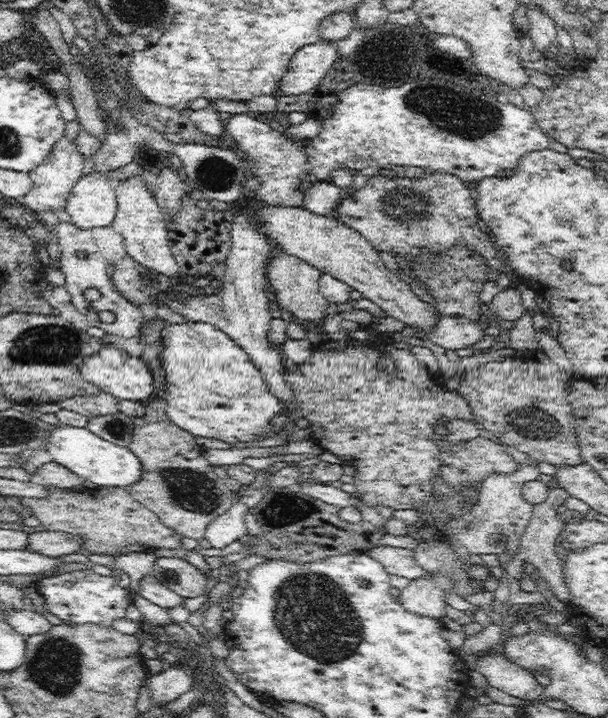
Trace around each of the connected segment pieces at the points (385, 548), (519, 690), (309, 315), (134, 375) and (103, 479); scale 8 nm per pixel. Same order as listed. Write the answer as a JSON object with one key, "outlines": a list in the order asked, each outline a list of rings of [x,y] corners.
{"outlines":[[[[378,544],[369,550],[369,555],[377,560],[388,574],[404,576],[410,581],[427,573],[418,566],[414,551],[408,548]]],[[[487,654],[476,658],[474,670],[487,678],[488,684],[522,700],[541,698],[545,686],[540,685],[534,674],[510,662],[505,654]]],[[[281,251],[270,260],[266,272],[270,286],[274,287],[277,302],[284,309],[290,311],[296,320],[315,320],[316,322],[328,317],[328,299],[320,292],[319,280],[322,272],[311,264]]],[[[108,345],[85,360],[81,367],[81,374],[86,382],[96,385],[101,391],[114,396],[116,399],[125,399],[146,403],[154,391],[153,377],[146,362],[138,357],[132,357],[114,347]]],[[[57,423],[54,430],[50,430],[46,440],[46,451],[54,457],[54,462],[62,464],[83,480],[93,483],[98,487],[123,487],[129,488],[140,480],[143,474],[141,461],[129,450],[128,447],[112,444],[93,432],[84,428],[74,428],[69,425]]]]}

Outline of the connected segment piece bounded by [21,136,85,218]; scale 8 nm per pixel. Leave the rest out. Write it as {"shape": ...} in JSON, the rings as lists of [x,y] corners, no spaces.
{"shape":[[[62,136],[54,144],[54,148],[48,154],[48,158],[40,166],[36,166],[34,170],[29,172],[29,177],[32,179],[33,184],[30,192],[22,198],[22,203],[35,213],[55,212],[64,218],[68,196],[70,196],[72,187],[82,177],[84,158],[83,154],[78,152],[75,141],[70,141],[65,136]]]}

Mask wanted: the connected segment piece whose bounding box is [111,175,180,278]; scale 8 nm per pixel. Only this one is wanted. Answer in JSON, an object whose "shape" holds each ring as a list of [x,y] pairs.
{"shape":[[[134,175],[114,182],[117,211],[111,227],[117,230],[123,238],[126,252],[138,264],[156,270],[168,278],[178,278],[180,269],[171,251],[171,242],[165,225],[163,214],[160,210],[155,193],[146,188],[146,183],[140,176]]]}

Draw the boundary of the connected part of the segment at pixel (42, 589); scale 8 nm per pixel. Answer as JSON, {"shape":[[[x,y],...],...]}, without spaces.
{"shape":[[[90,569],[51,575],[36,583],[35,587],[44,597],[44,611],[54,614],[64,623],[112,626],[126,616],[126,609],[133,603],[130,590],[119,586],[114,577]]]}

